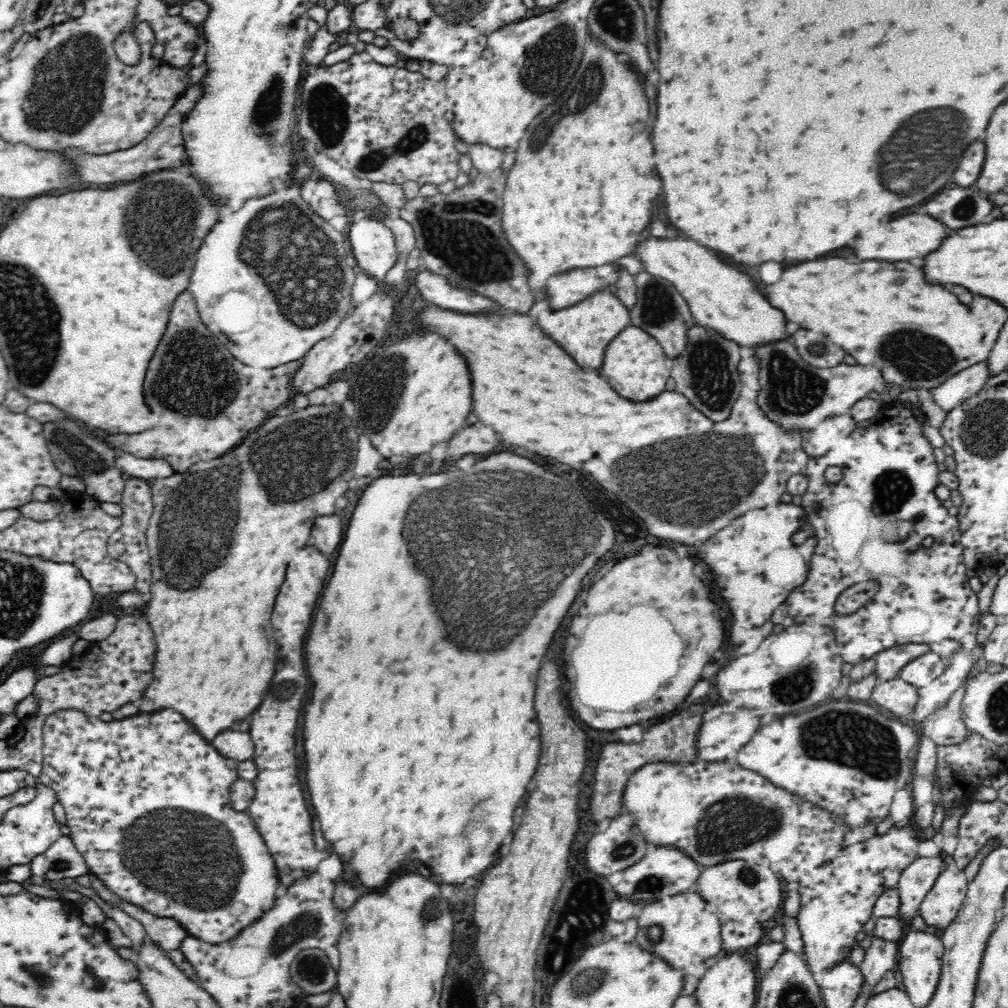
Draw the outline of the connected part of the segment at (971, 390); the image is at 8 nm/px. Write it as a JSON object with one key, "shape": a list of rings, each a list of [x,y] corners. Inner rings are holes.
{"shape":[[[985,358],[971,367],[962,369],[944,384],[931,390],[933,398],[943,410],[952,410],[963,402],[967,402],[972,395],[980,392],[994,374],[996,372],[991,369],[989,358]]]}

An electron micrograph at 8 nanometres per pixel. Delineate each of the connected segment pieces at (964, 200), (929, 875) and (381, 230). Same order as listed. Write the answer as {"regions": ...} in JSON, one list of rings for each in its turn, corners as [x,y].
{"regions":[[[[976,184],[944,190],[934,200],[924,204],[920,210],[944,220],[948,228],[966,228],[980,225],[994,210],[992,195],[982,191]]],[[[940,855],[937,856],[916,856],[914,860],[904,869],[897,889],[900,891],[900,896],[903,898],[901,908],[901,918],[904,922],[909,922],[919,913],[919,906],[928,894],[928,891],[934,886],[936,879],[940,876],[942,870],[946,868],[946,859]]],[[[360,215],[356,224],[352,223],[349,239],[360,269],[375,278],[383,280],[399,261],[394,231],[382,220]]]]}

